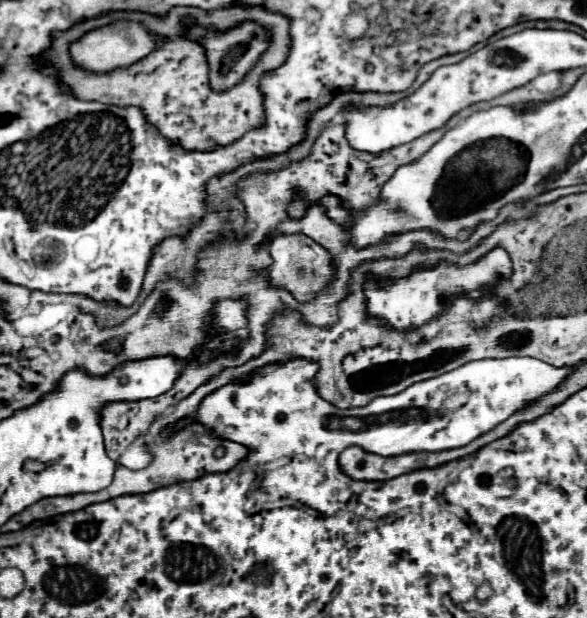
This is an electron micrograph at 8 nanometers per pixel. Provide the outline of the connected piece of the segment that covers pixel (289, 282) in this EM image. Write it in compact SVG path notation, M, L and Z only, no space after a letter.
M296 234L296 236L276 236L270 242L270 254L274 258L274 264L270 268L270 278L290 290L300 302L308 302L314 292L322 290L326 282L332 276L332 266L330 266L330 256L324 248L316 246L310 238Z

